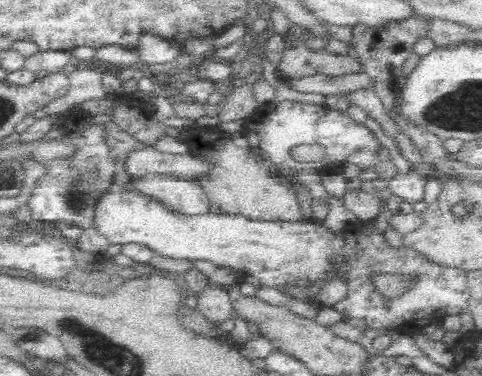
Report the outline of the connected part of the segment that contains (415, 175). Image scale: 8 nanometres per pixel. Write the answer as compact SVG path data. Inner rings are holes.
M413 169L410 172L397 173L388 180L387 193L400 196L400 198L404 198L410 204L424 201L426 184L428 184L428 180L431 180L433 176L420 174L420 172Z

